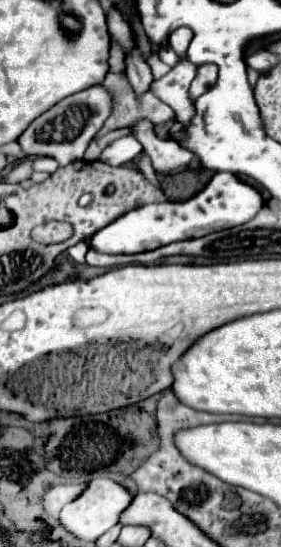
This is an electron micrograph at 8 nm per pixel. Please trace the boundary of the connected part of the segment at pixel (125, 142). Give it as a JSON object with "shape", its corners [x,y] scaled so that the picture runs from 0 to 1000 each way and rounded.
{"shape":[[[445,249],[399,258],[363,280],[356,291],[399,305],[427,305],[463,298],[488,283],[509,276],[498,260],[477,249]]]}

